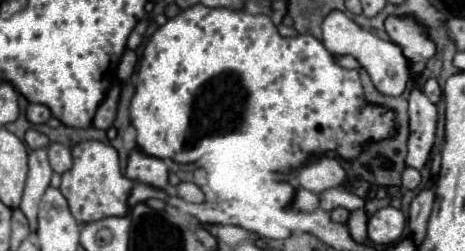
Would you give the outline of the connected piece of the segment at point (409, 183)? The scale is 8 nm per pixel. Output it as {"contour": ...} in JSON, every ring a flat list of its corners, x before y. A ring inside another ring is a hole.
{"contour":[[406,168,406,170,402,172,402,186,408,188,408,190,412,190,412,188,416,188,418,184,420,184,420,172,414,170,414,168]]}

